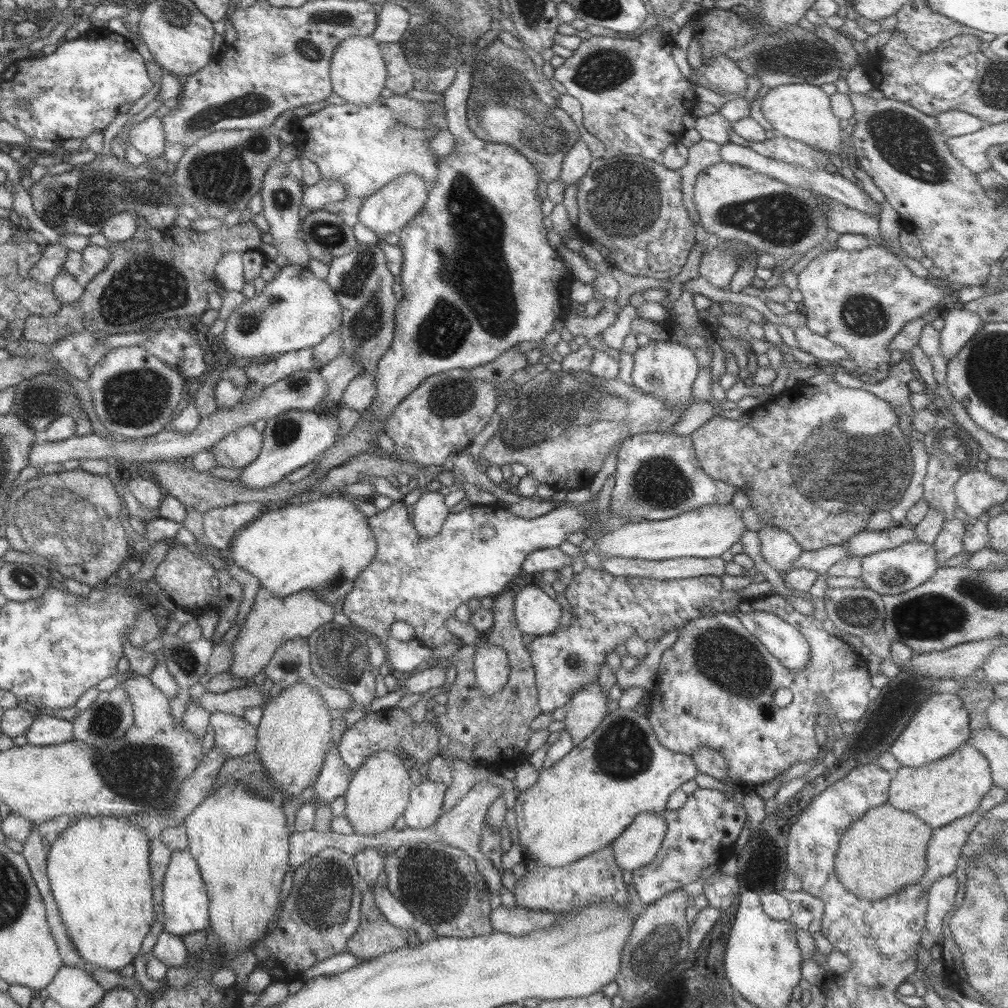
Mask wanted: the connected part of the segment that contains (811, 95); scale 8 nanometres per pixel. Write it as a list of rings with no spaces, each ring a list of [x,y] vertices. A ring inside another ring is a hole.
[[[794,83],[771,88],[761,98],[759,110],[762,114],[762,122],[776,135],[791,138],[797,142],[803,142],[807,147],[821,149],[825,153],[831,153],[839,157],[843,134],[839,119],[831,114],[830,102],[827,94],[817,86],[804,83]]]

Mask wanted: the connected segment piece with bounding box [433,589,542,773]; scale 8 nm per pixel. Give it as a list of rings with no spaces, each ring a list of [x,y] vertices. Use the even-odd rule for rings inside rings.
[[[507,589],[505,592],[498,593],[493,597],[493,606],[490,610],[492,612],[492,626],[488,631],[491,642],[499,645],[505,651],[505,656],[507,657],[509,676],[507,681],[505,681],[505,685],[497,693],[493,693],[493,695],[481,695],[481,693],[478,693],[474,681],[474,650],[467,647],[458,648],[447,658],[451,665],[455,666],[456,673],[453,683],[449,686],[449,691],[445,692],[440,698],[440,701],[445,705],[445,712],[435,716],[433,720],[436,726],[439,726],[440,734],[447,736],[451,742],[457,742],[463,748],[472,750],[473,754],[477,756],[477,764],[493,773],[500,773],[508,767],[528,763],[530,755],[525,751],[525,745],[529,736],[533,734],[529,724],[533,718],[542,713],[539,712],[539,707],[537,706],[535,674],[530,663],[530,656],[527,652],[526,644],[523,643],[523,636],[521,636],[521,632],[516,628],[513,617],[513,597],[515,597],[515,593]]]

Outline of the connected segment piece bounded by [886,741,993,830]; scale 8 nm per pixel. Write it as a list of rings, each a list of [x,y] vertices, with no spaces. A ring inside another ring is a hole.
[[[965,741],[953,753],[923,766],[900,766],[890,778],[886,803],[897,810],[917,815],[933,830],[979,808],[981,797],[993,785],[988,770],[985,757]]]

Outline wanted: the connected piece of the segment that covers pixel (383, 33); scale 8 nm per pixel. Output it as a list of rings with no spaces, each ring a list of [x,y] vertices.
[[[384,2],[377,12],[375,29],[370,37],[378,44],[398,43],[407,29],[408,16],[403,7],[393,2]]]

